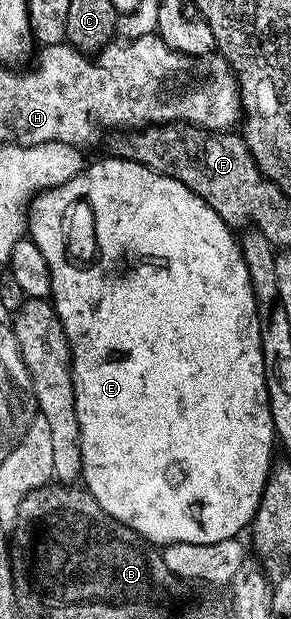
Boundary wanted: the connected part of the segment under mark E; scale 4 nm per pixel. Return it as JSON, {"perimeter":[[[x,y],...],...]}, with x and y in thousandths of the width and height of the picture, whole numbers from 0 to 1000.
{"perimeter":[[[371,255],[375,258],[333,258],[289,273],[282,283],[244,288],[186,304],[162,304],[117,320],[100,333],[93,351],[93,375],[113,388],[120,397],[155,412],[172,436],[175,456],[175,489],[182,499],[203,507],[216,520],[216,533],[230,540],[237,564],[251,574],[251,622],[258,624],[258,669],[271,669],[271,695],[278,696],[278,725],[285,727],[285,753],[278,767],[285,782],[299,793],[409,843],[433,847],[450,856],[474,859],[502,876],[529,882],[564,882],[574,879],[722,879],[725,876],[766,876],[825,868],[828,858],[852,855],[869,843],[869,834],[883,829],[890,811],[904,805],[911,782],[924,775],[924,766],[942,754],[938,724],[945,730],[945,700],[931,682],[931,656],[924,654],[924,638],[918,637],[918,617],[911,616],[911,593],[904,591],[904,569],[897,567],[897,548],[890,546],[890,507],[876,494],[876,475],[863,468],[863,456],[852,452],[849,423],[835,423],[835,410],[818,383],[804,370],[698,326],[629,294],[601,288],[574,288],[505,268],[491,268],[460,258],[419,258],[412,255]]]}

